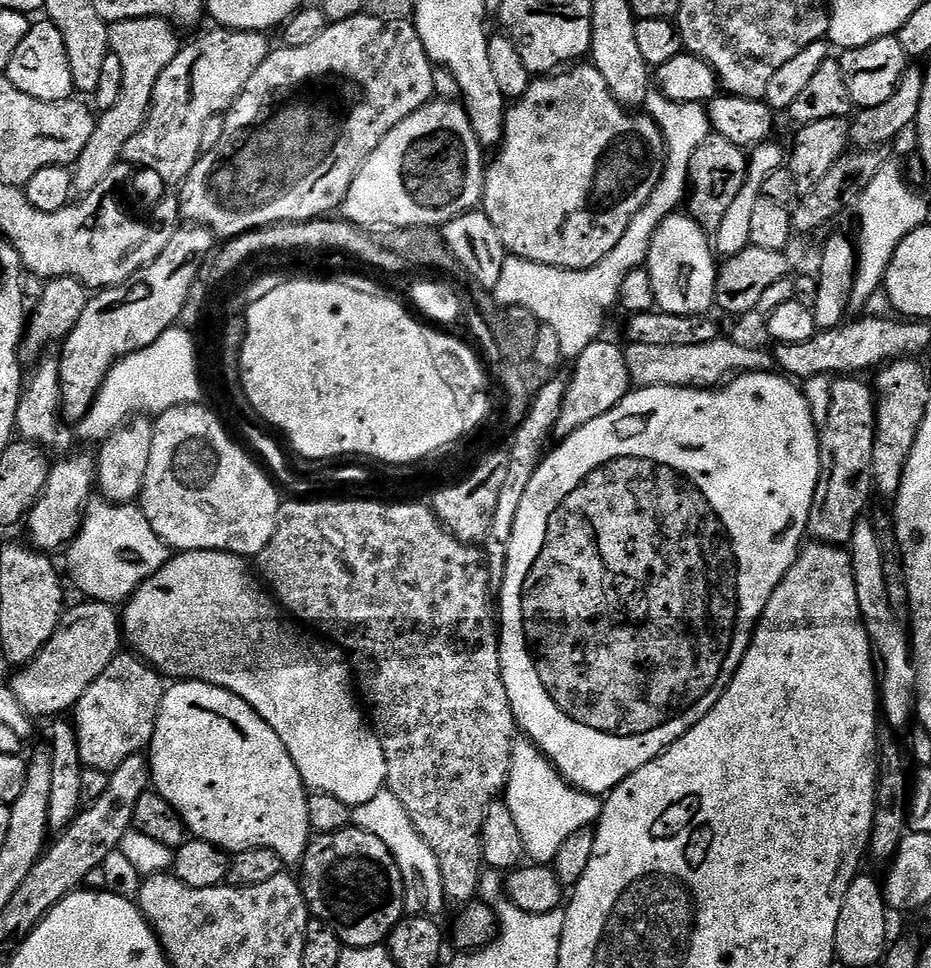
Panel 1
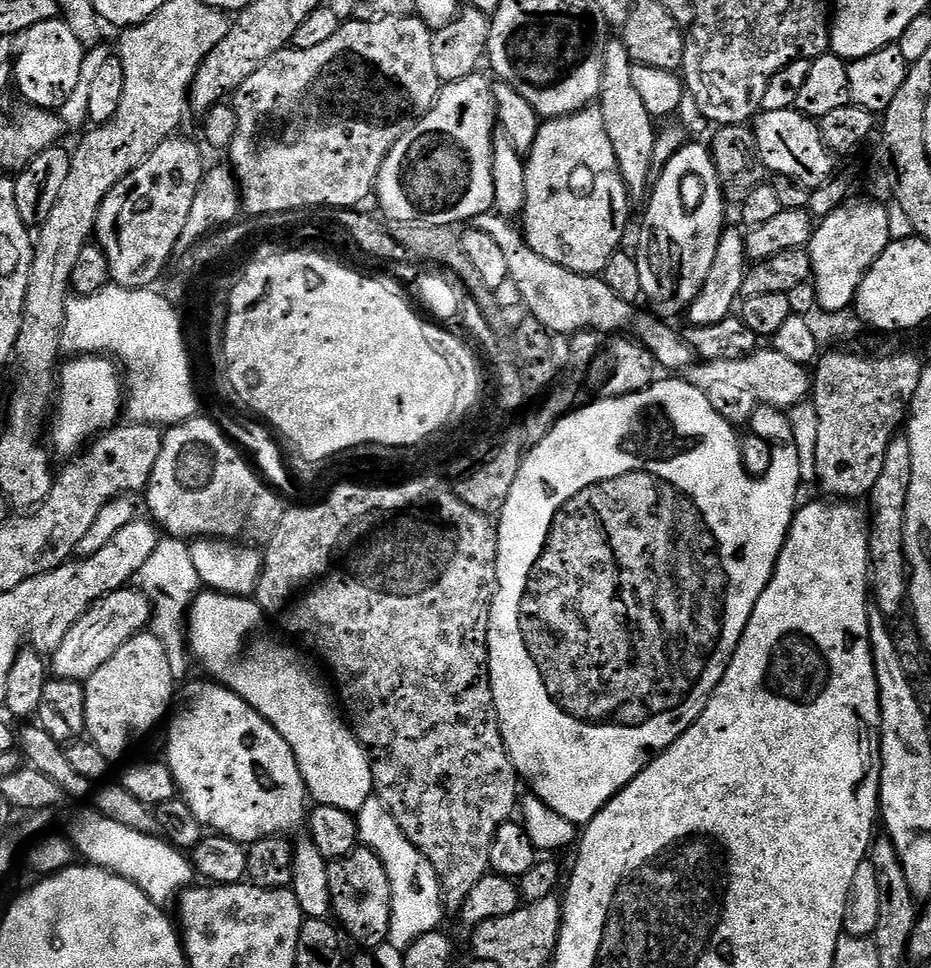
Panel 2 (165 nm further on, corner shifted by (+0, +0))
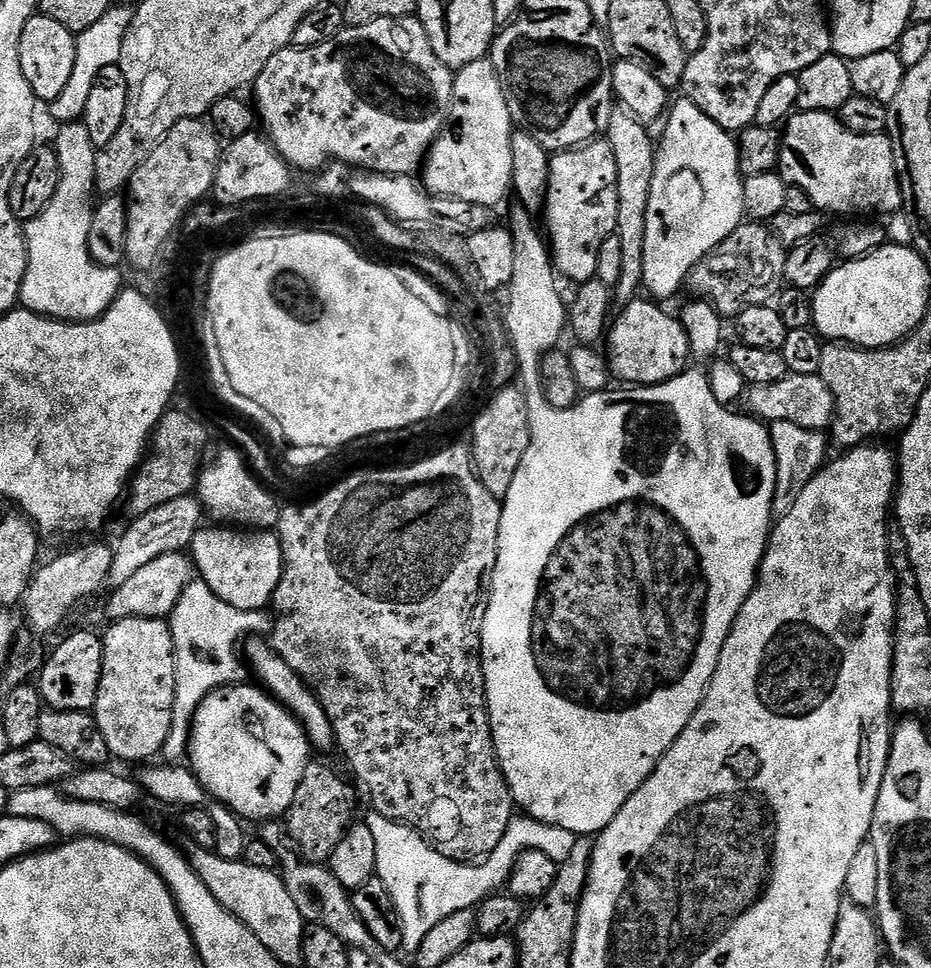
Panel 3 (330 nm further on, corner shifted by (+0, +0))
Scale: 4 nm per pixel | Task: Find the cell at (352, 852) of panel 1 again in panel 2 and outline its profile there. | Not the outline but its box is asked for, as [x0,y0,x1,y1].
[328,846,392,950]

